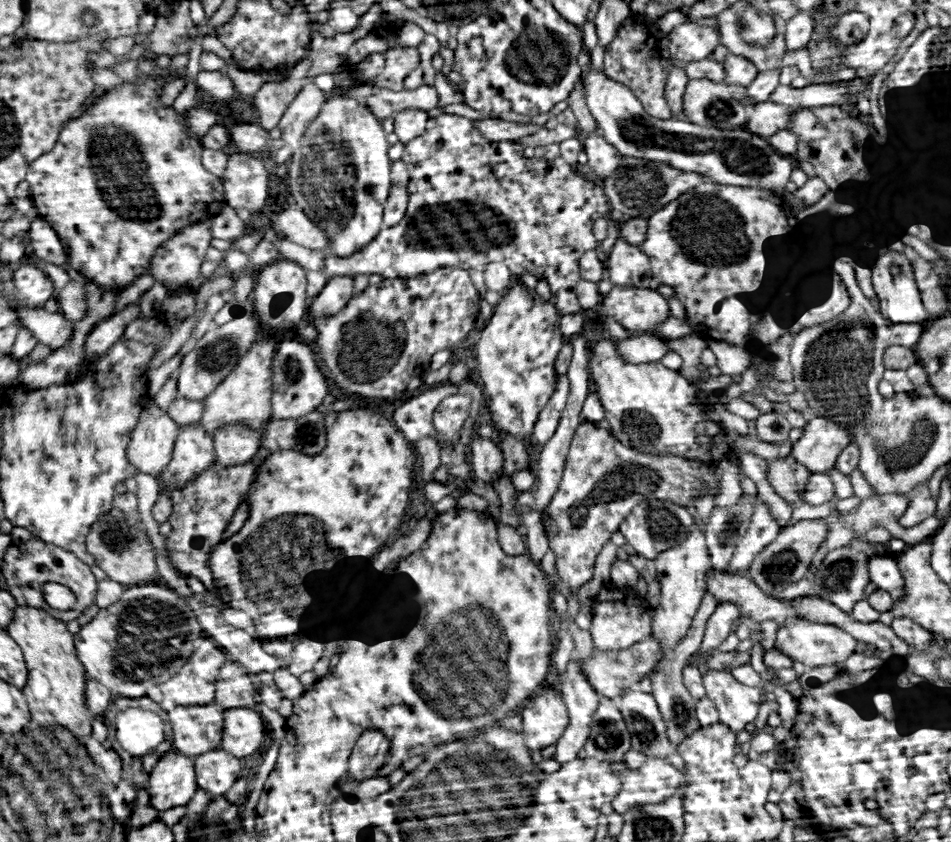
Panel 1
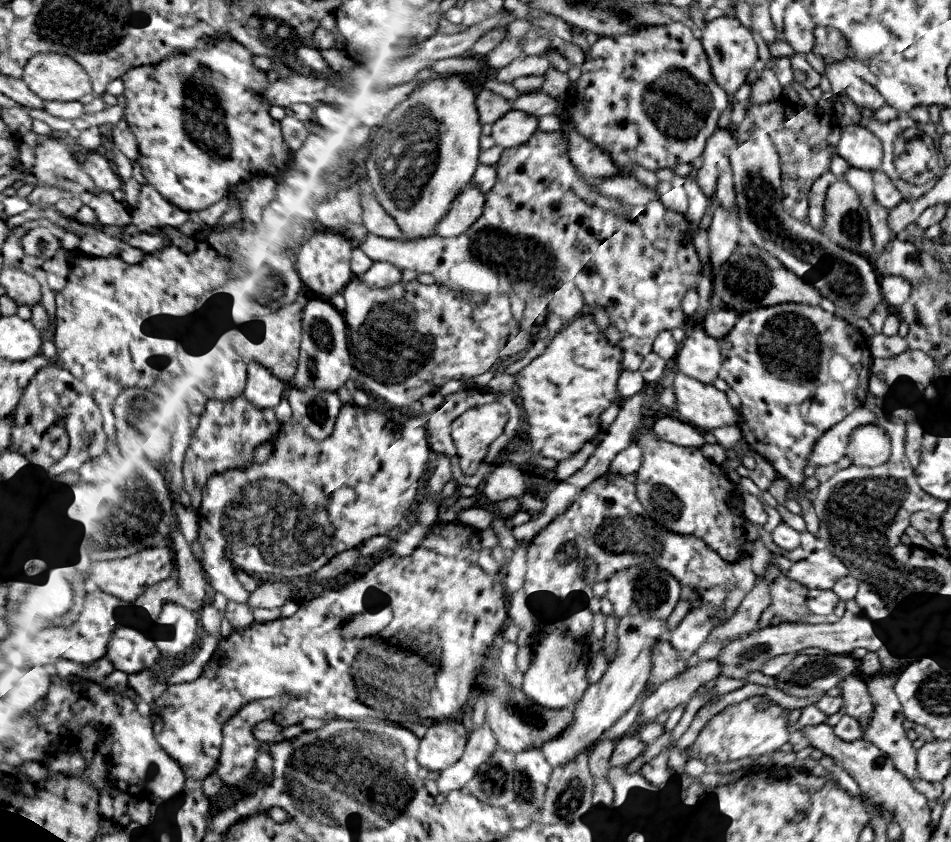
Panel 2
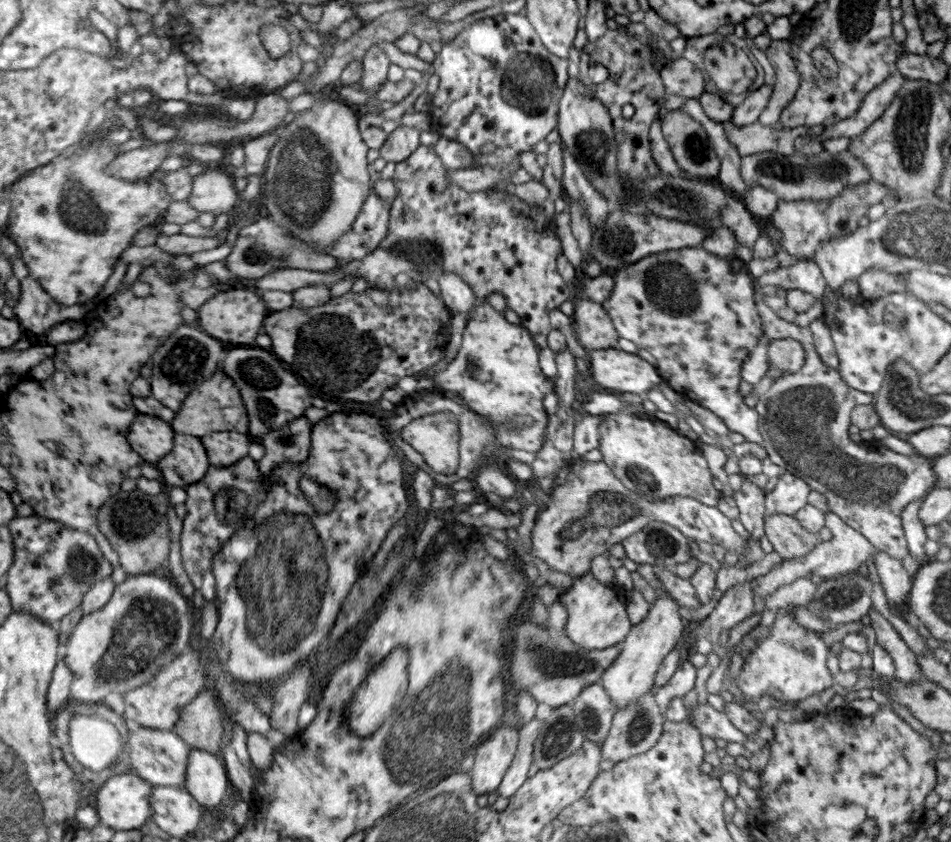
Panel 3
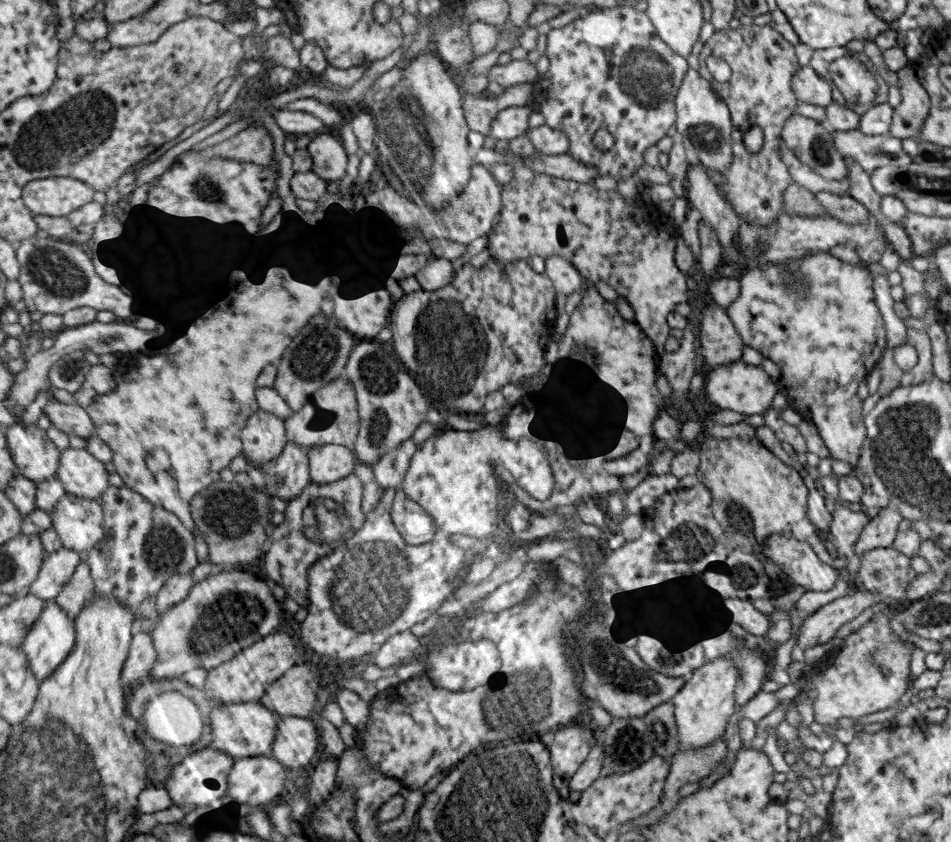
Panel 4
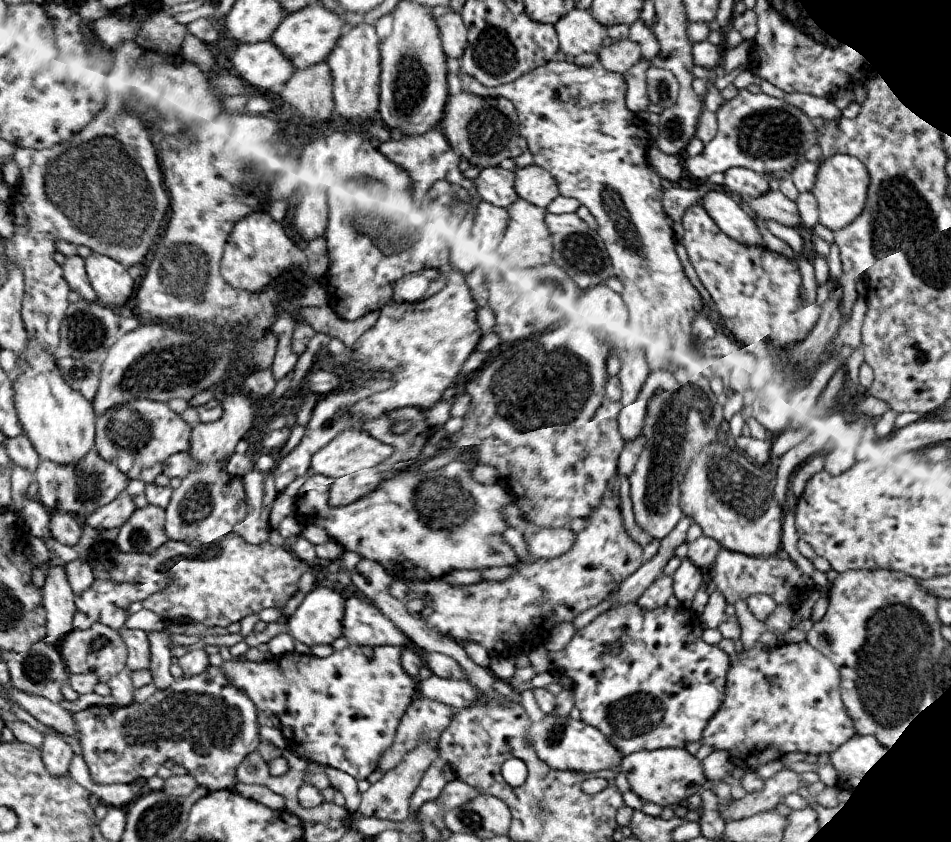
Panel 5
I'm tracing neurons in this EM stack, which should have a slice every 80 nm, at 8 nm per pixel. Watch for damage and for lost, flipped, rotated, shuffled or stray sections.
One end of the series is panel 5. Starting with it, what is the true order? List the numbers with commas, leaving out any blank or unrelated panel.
5, 4, 3, 2, 1

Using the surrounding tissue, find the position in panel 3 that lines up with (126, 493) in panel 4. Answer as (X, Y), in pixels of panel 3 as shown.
(37, 518)

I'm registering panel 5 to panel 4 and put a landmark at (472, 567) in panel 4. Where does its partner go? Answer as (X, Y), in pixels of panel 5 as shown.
(336, 318)

